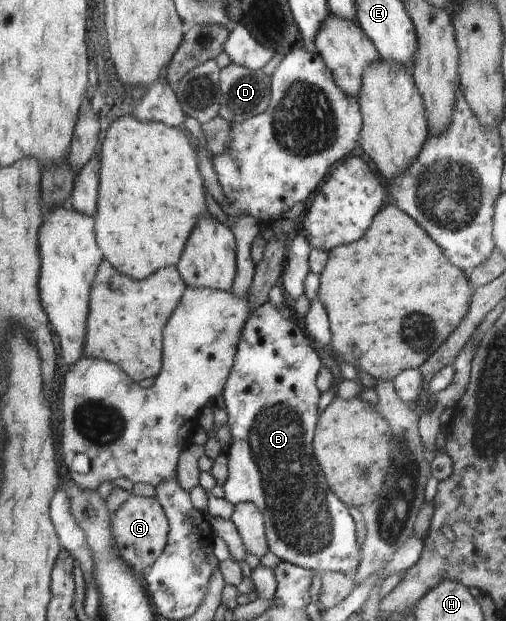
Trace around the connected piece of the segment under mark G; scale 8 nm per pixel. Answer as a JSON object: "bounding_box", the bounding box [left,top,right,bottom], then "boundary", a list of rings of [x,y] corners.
{"bounding_box":[111,495,169,577],"boundary":[[[131,495],[114,513],[111,518],[111,526],[116,539],[115,548],[122,555],[123,561],[132,571],[137,571],[138,577],[148,573],[150,566],[164,552],[169,533],[169,522],[158,499]]]}

